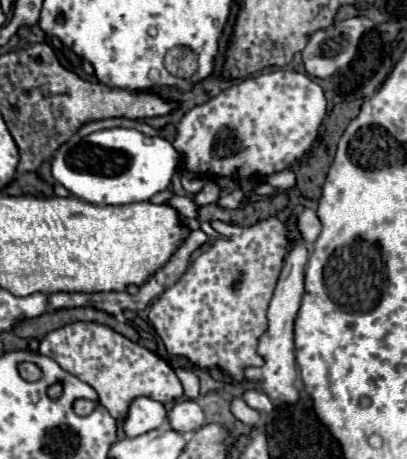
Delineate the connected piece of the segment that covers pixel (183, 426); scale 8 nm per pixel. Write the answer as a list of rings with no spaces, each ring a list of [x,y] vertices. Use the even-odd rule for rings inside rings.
[[[184,399],[184,401],[178,401],[168,411],[166,421],[174,431],[190,433],[190,431],[196,431],[204,425],[204,413],[202,413],[202,407],[196,401]]]

